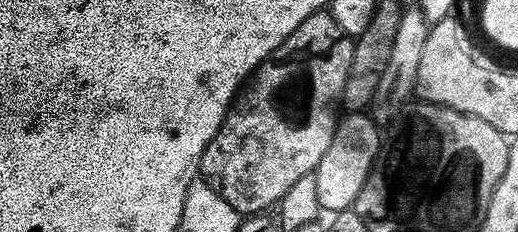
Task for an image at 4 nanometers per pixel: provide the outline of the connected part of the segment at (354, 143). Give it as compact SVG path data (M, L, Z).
M348 115L337 123L334 138L330 146L326 146L326 154L322 154L322 162L318 162L314 173L318 202L321 209L328 214L347 212L353 207L358 194L362 194L362 186L366 186L366 178L371 174L382 147L382 132L380 136L377 121L371 115Z

